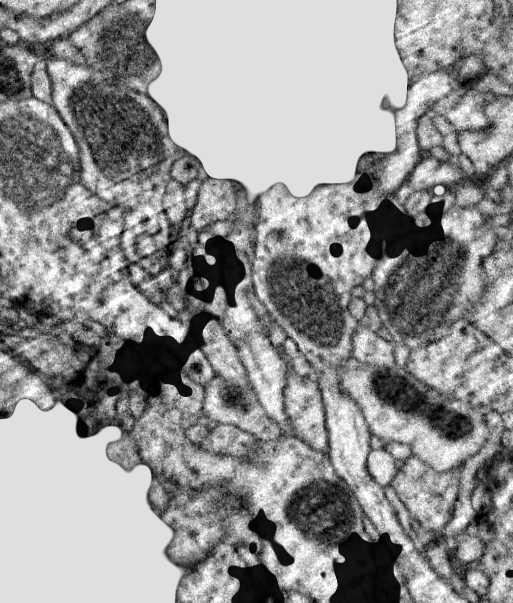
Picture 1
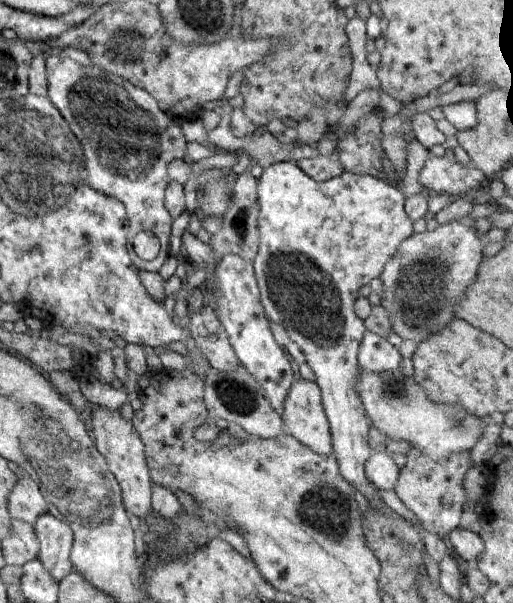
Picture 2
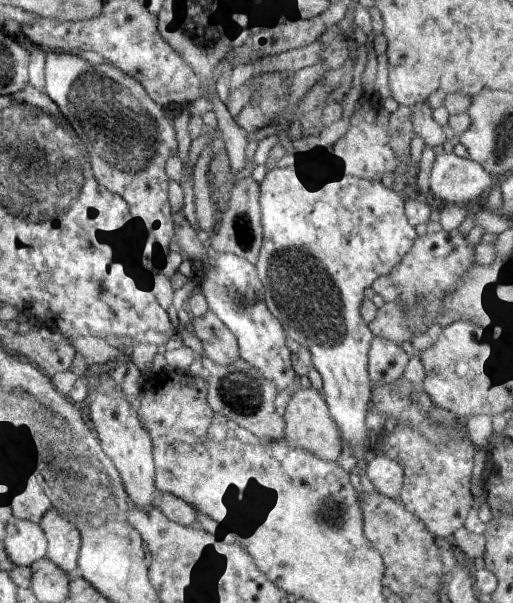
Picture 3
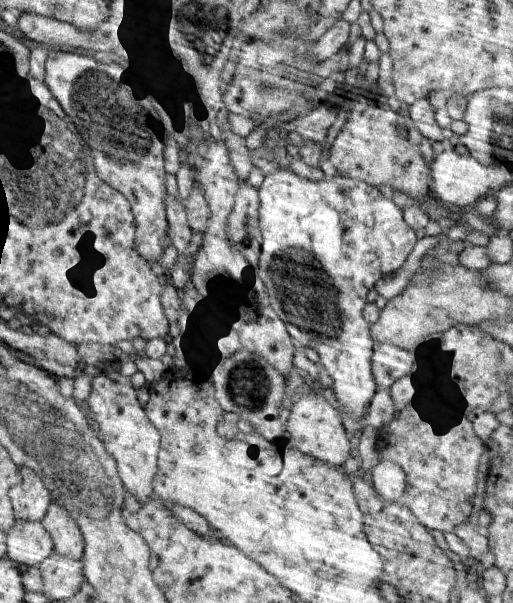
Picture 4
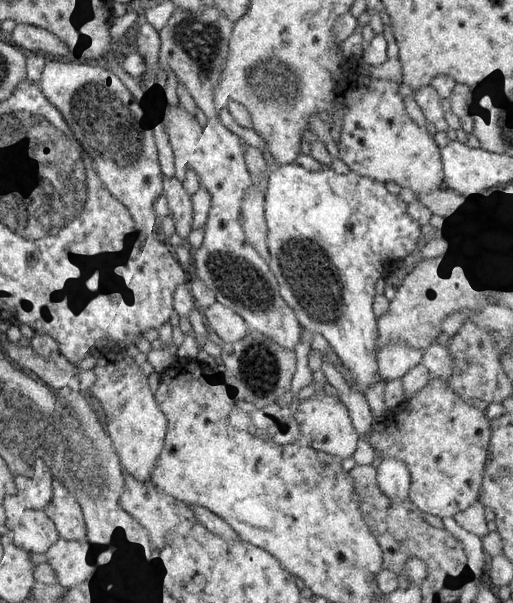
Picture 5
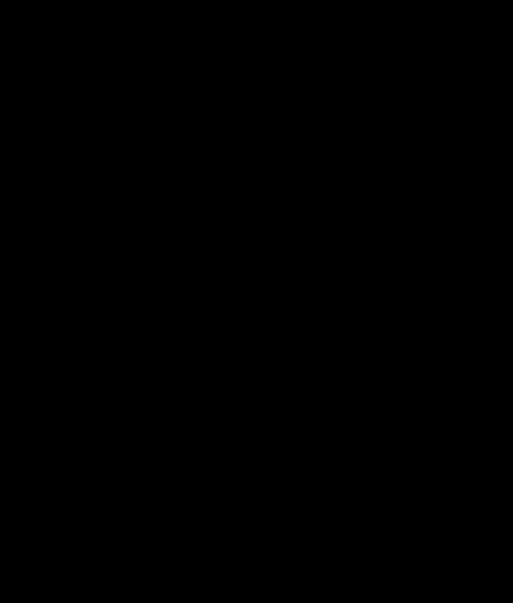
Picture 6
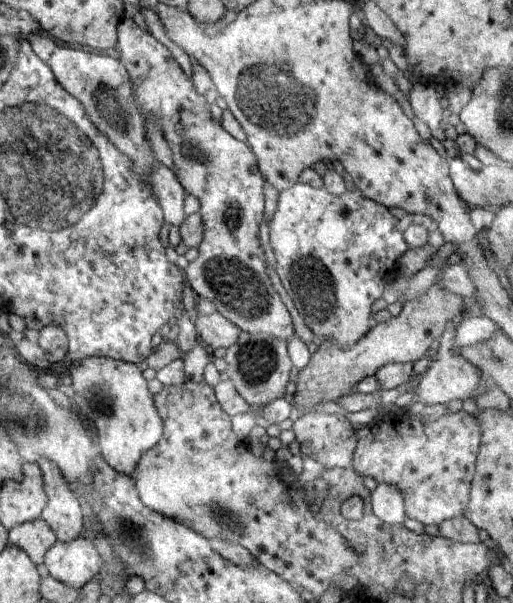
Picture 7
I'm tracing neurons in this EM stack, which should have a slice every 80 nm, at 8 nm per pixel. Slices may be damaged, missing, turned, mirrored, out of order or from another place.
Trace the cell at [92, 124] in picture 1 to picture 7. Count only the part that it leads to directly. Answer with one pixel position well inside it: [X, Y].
[99, 82]

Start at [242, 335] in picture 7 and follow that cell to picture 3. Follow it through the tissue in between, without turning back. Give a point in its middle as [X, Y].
[236, 390]

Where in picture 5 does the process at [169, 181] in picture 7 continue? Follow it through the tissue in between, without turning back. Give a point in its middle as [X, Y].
[179, 201]

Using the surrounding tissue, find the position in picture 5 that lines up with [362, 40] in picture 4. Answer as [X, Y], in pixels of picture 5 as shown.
[367, 30]

